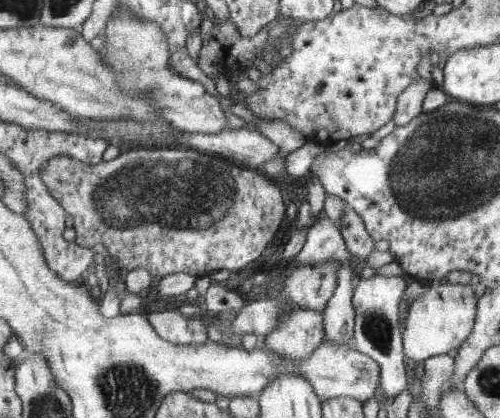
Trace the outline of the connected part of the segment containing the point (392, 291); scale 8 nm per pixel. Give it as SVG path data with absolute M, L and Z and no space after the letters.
M375 274L368 279L360 279L355 287L353 304L356 312L356 326L354 345L355 348L363 354L368 354L371 358L380 362L382 368L382 379L380 388L389 399L401 394L409 385L407 377L408 366L405 365L406 354L404 353L404 332L401 331L400 304L403 302L403 296L408 289L408 284L400 276L385 276Z

